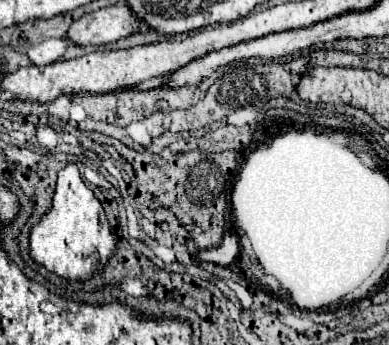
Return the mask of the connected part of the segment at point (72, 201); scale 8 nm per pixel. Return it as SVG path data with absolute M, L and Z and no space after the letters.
M68 164L58 172L52 206L42 214L40 222L30 230L30 258L44 266L48 272L66 280L90 280L94 276L94 254L110 260L116 254L116 238L106 220L102 202L82 182L76 164Z

